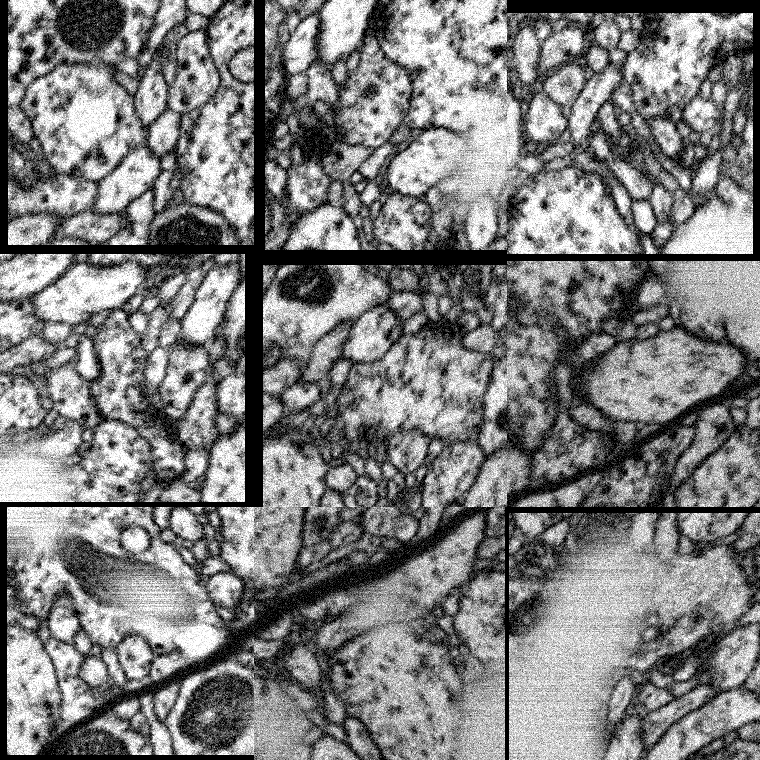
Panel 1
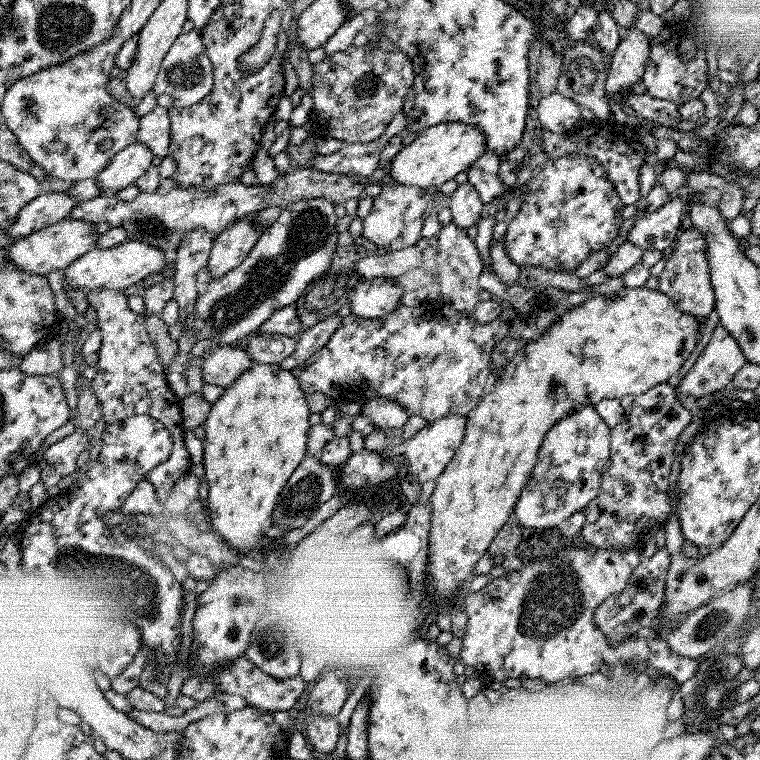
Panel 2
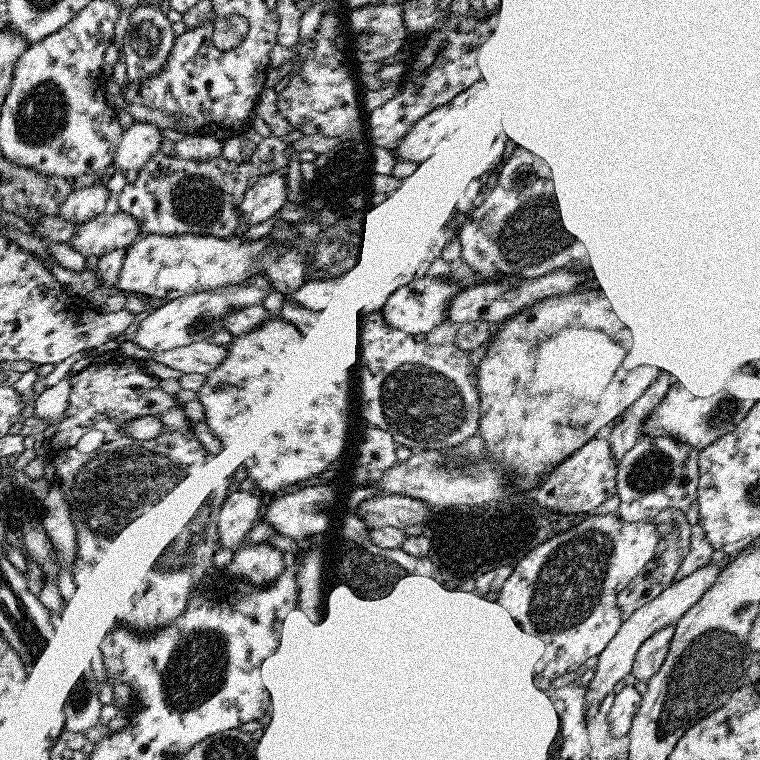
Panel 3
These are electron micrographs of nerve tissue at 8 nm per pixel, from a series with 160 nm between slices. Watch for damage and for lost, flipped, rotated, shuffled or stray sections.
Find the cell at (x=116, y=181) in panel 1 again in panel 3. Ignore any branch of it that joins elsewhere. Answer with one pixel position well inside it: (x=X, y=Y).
(x=145, y=141)

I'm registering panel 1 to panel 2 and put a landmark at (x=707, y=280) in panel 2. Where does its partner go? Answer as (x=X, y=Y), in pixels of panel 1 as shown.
(x=725, y=323)

